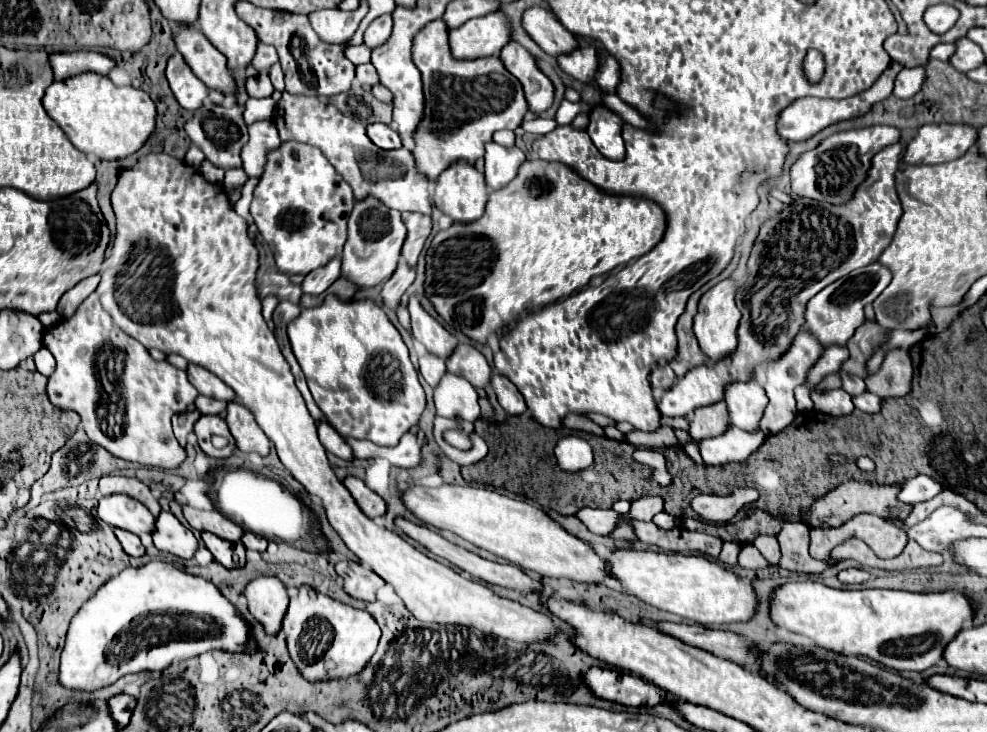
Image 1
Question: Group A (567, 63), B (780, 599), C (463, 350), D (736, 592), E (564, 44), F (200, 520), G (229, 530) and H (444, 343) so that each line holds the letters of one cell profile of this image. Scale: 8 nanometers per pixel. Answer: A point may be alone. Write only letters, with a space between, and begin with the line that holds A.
A
B
C
D
E
F G
H

